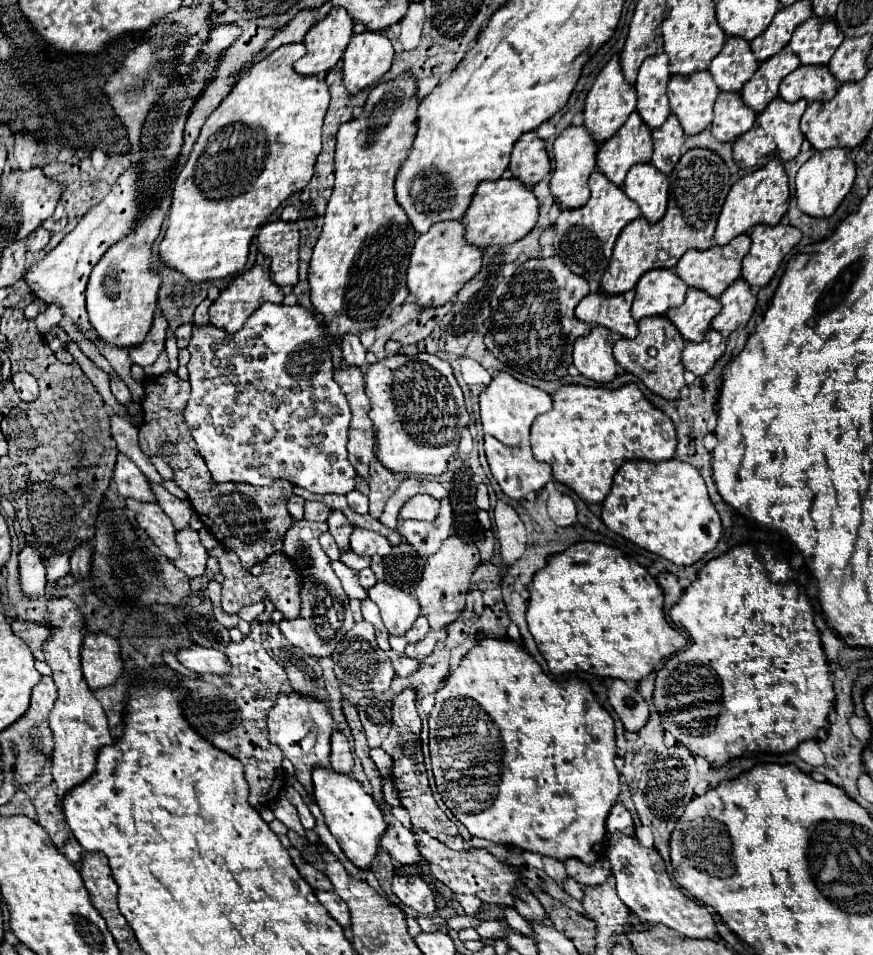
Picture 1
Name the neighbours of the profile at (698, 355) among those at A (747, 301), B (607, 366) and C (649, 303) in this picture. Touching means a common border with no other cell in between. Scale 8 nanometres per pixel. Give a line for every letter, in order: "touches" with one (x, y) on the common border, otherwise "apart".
A: touches (718, 331)
B: apart
C: apart

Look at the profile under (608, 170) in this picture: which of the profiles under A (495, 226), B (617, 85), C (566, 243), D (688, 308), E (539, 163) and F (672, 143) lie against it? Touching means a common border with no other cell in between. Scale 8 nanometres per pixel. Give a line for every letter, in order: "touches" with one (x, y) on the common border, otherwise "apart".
A: apart
B: touches (618, 129)
C: touches (608, 178)
D: apart
E: apart
F: touches (653, 145)

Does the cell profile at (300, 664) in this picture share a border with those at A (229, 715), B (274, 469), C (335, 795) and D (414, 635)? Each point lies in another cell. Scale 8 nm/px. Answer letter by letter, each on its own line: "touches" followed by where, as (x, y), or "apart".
A: touches (272, 656)
B: apart
C: apart
D: apart

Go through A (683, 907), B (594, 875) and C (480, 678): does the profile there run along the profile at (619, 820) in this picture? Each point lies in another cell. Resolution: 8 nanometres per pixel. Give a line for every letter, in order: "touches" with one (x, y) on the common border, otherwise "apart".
A: touches (621, 832)
B: apart
C: touches (606, 819)

